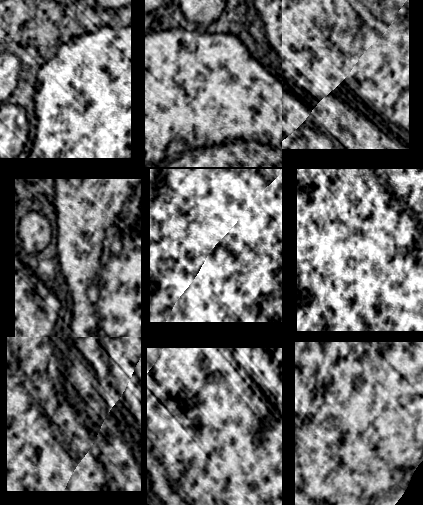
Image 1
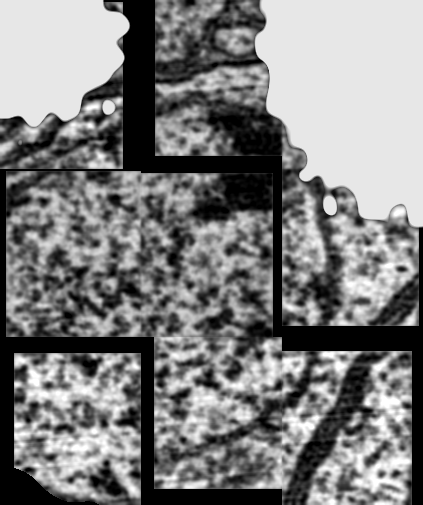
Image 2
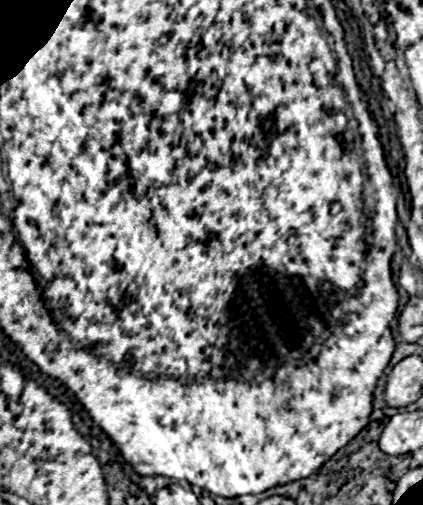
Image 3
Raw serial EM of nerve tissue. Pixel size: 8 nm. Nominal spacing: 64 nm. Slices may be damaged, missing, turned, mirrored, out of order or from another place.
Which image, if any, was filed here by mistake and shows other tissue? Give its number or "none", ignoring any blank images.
none

